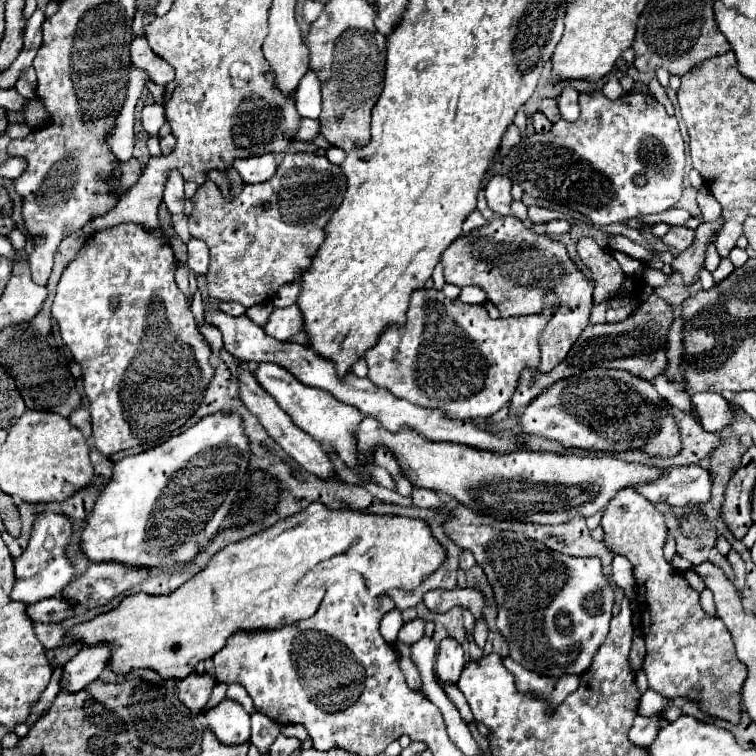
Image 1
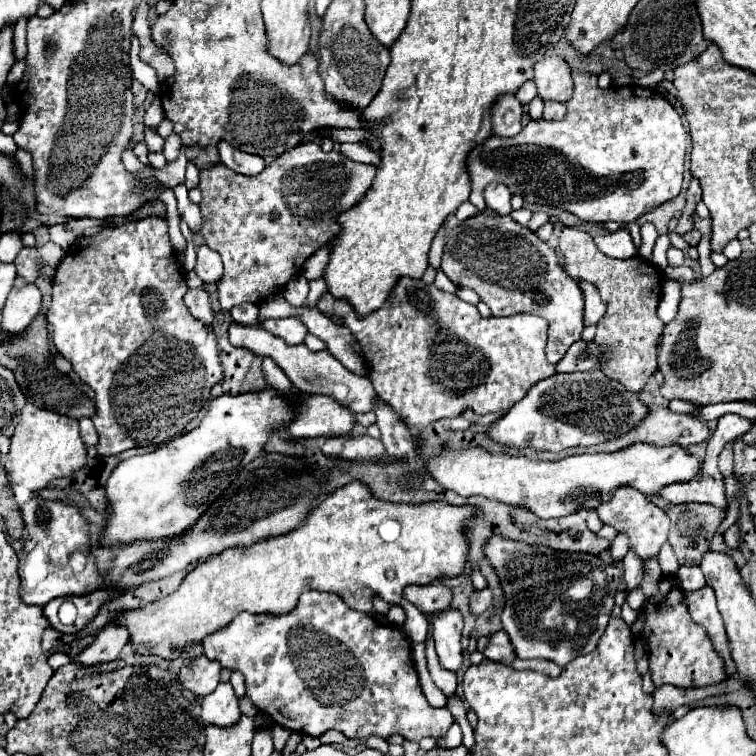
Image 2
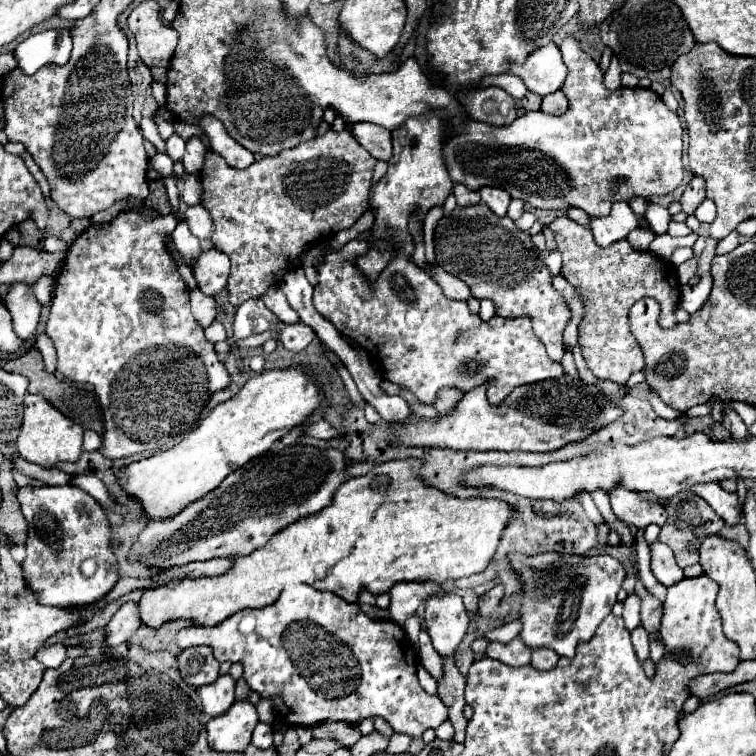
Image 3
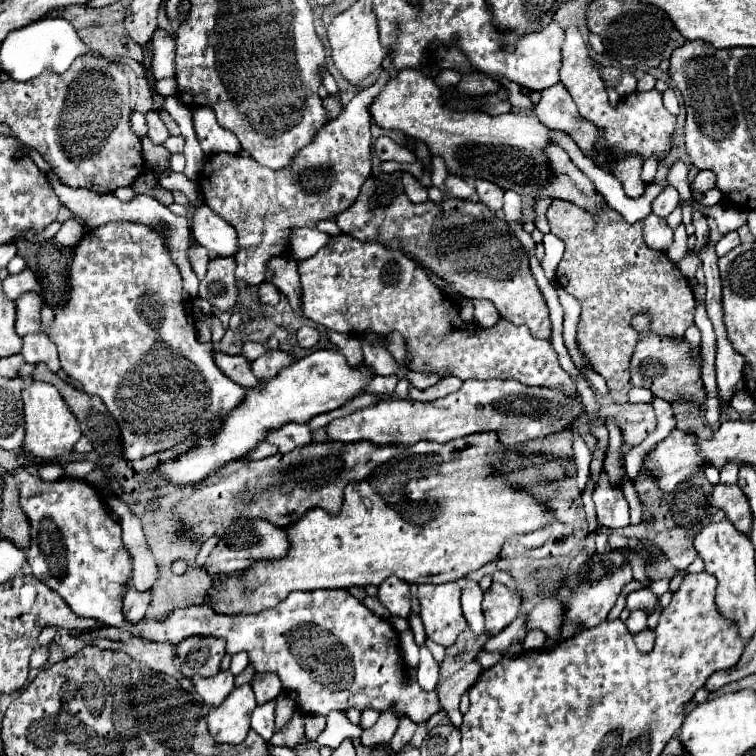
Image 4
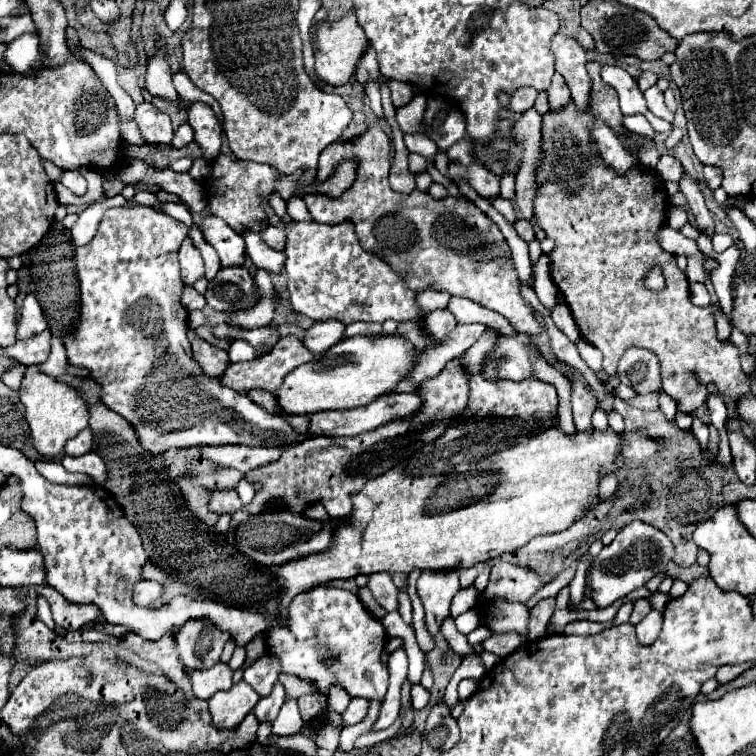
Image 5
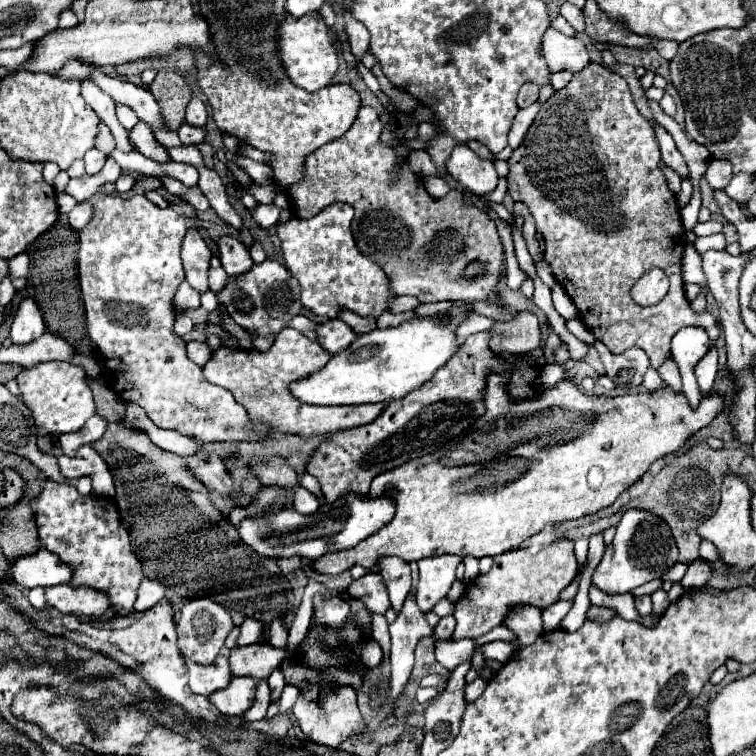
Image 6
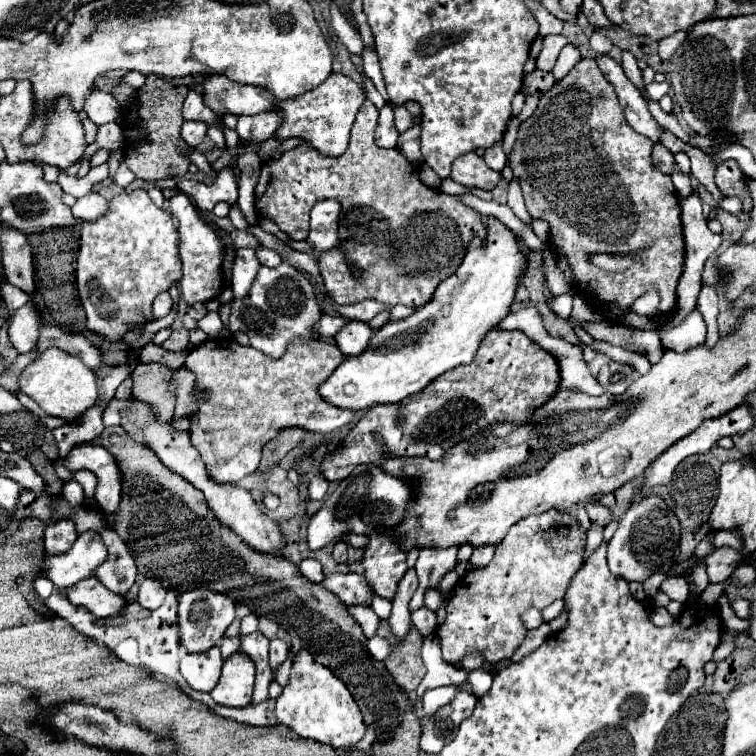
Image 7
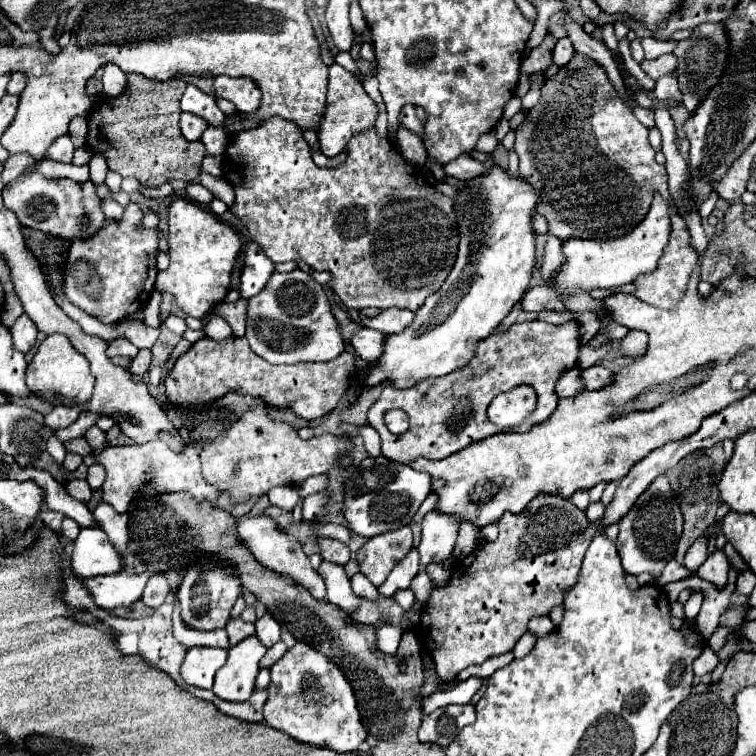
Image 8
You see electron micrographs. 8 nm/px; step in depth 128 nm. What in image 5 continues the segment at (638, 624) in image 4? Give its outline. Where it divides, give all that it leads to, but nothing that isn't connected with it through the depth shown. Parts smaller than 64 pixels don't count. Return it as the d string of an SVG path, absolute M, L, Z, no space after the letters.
M638 600L636 604L634 604L634 612L632 612L632 616L630 616L630 624L638 624L648 612L650 612L652 608L650 608L650 604L648 604L648 600Z

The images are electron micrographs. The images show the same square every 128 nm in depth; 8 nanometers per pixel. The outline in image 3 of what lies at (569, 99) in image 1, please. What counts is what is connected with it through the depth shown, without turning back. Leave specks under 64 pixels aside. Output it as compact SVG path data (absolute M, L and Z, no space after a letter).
M550 42L548 46L532 52L524 66L512 64L512 74L520 76L530 92L546 96L562 88L568 76L568 68L562 62L562 54L556 44Z

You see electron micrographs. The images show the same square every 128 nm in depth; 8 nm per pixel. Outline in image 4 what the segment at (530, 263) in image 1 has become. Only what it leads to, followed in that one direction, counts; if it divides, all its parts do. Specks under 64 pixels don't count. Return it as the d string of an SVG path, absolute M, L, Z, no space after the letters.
M368 178L358 200L336 218L336 224L362 242L378 240L384 246L400 248L420 266L434 270L442 280L454 284L454 288L466 298L492 300L502 318L512 324L526 324L532 336L550 340L552 324L548 318L548 306L530 272L528 254L498 214L494 222L490 222L490 218L486 218L488 210L472 200L446 198L442 206L430 200L424 204L412 204L406 194L398 194L390 206L378 206L372 214L368 208L372 196L378 196L378 180Z

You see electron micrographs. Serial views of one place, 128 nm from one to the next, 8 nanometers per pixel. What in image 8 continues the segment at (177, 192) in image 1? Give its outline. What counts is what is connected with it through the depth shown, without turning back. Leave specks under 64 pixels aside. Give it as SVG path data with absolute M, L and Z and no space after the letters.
M250 242L244 252L244 268L238 288L240 298L256 296L266 286L272 272L274 272L274 262L260 250L260 246Z

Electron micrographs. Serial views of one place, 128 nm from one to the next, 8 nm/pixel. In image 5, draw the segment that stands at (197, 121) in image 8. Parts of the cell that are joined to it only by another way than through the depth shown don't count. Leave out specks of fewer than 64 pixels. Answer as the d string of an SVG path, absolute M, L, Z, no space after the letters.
M184 122L184 124L176 130L176 134L174 134L170 146L172 146L172 148L182 148L182 146L188 146L192 140L194 140L194 132L192 132L190 124Z

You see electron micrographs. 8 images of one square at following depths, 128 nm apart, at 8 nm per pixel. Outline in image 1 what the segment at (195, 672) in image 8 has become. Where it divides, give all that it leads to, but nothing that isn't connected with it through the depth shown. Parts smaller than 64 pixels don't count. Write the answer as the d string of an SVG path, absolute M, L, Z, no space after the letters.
M226 698L204 716L222 744L238 746L250 742L250 714L240 704Z

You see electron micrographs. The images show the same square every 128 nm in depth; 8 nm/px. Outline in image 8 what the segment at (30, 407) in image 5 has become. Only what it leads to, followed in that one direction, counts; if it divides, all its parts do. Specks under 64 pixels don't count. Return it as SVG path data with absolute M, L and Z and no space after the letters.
M52 334L40 344L36 356L32 358L26 370L26 384L34 396L44 398L52 406L76 406L90 400L94 390L94 376L90 374L88 360L74 350L70 340L66 340L62 334Z

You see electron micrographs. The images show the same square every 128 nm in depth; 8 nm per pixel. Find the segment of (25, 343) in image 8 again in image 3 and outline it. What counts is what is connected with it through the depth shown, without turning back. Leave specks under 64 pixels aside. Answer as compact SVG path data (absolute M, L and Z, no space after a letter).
M12 284L10 292L4 296L4 306L12 314L14 332L18 338L28 340L38 326L40 318L40 304L28 284Z

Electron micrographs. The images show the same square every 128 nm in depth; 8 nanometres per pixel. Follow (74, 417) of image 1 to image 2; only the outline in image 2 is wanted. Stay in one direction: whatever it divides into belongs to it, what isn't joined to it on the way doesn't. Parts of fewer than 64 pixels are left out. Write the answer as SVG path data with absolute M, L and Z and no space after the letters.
M80 418L80 432L82 432L82 440L86 446L96 446L98 442L98 434L96 434L96 428L92 424L90 418Z

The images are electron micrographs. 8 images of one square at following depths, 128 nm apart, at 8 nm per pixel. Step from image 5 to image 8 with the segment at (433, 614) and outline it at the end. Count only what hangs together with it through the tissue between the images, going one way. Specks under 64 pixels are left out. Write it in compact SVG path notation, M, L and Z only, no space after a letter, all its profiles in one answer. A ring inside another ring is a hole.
M430 512L422 522L422 542L418 546L420 564L426 568L430 562L442 564L454 550L458 524L452 516ZM400 590L396 596L394 596L394 600L404 608L404 610L410 610L412 606L414 606L414 592L412 590Z

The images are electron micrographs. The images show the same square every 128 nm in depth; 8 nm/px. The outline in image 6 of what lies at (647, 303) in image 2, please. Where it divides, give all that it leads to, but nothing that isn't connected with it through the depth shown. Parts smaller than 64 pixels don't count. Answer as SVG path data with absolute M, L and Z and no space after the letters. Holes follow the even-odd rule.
M590 62L582 72L574 74L566 88L554 92L552 98L542 104L524 144L514 150L508 162L508 194L514 202L526 204L534 216L536 230L544 236L544 256L554 278L572 298L580 320L590 328L596 340L614 354L622 354L634 346L642 348L654 370L672 356L670 340L684 326L704 328L710 336L708 350L716 348L722 334L718 318L712 314L696 314L684 294L682 252L686 246L686 232L680 224L676 198L670 192L664 174L660 174L660 148L654 128L636 110L622 76L596 62ZM652 266L666 272L670 278L670 290L662 302L644 308L632 300L630 288Z

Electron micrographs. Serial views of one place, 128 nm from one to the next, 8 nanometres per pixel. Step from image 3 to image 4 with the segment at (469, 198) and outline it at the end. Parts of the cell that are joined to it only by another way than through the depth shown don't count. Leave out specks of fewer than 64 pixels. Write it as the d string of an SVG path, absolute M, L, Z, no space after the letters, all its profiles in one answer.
M448 176L446 180L446 188L450 192L450 196L454 198L462 198L462 200L468 200L476 194L476 188L474 188L474 182L470 180L462 180L460 176Z

